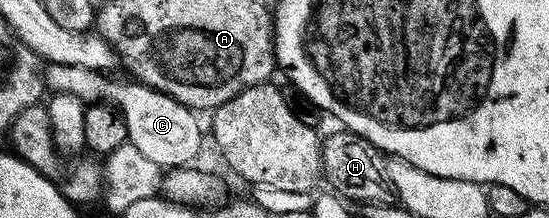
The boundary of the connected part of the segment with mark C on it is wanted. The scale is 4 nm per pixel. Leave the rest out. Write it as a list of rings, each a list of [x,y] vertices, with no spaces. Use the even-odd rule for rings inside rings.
[[[52,64],[46,69],[45,84],[52,93],[64,92],[88,105],[100,102],[114,104],[125,118],[129,143],[141,150],[145,158],[159,164],[163,170],[194,165],[203,148],[203,132],[199,129],[198,118],[195,117],[198,115],[173,97],[150,88],[148,84],[118,84],[109,77],[110,75],[81,66]]]

